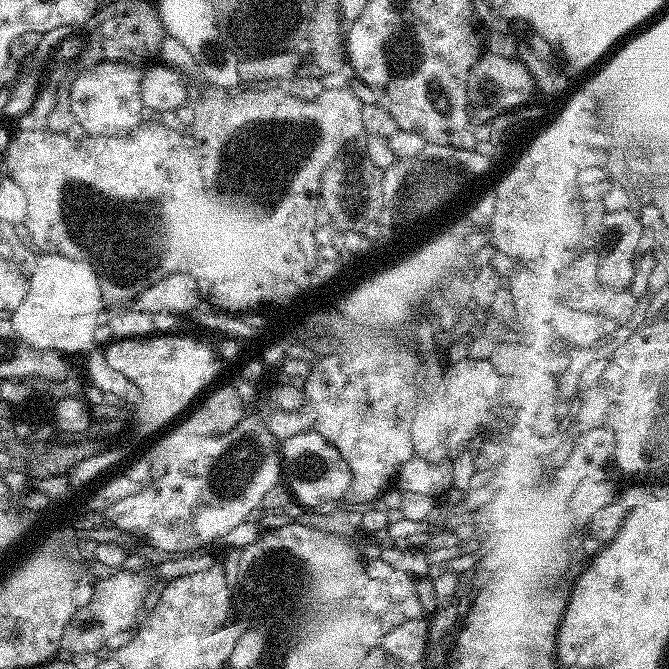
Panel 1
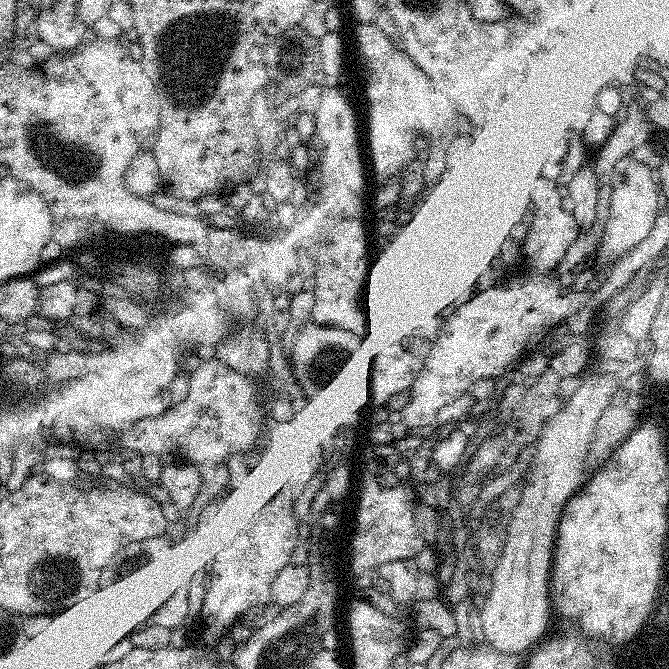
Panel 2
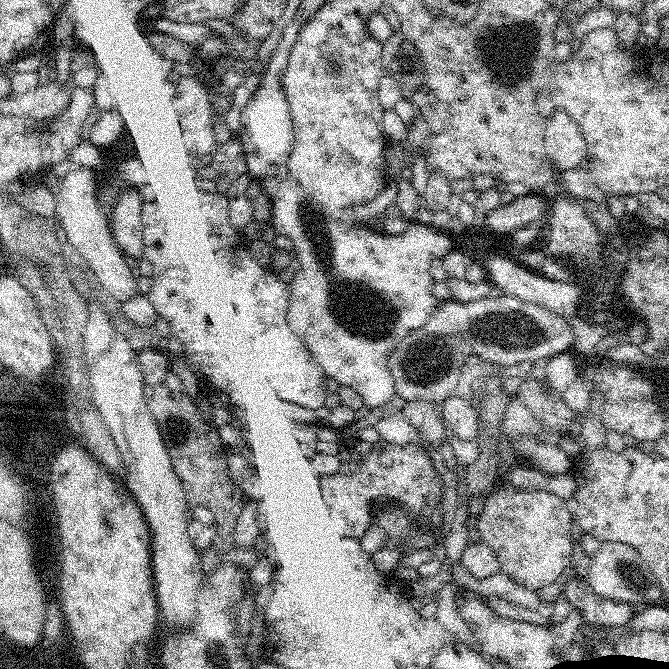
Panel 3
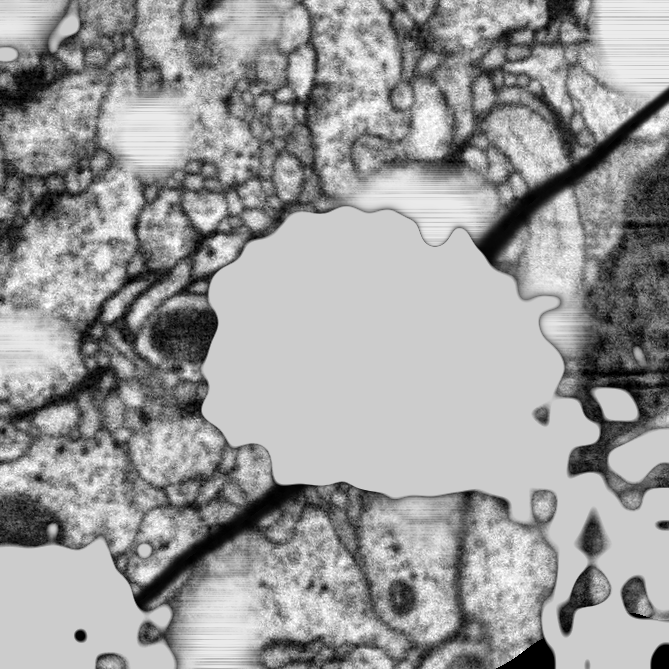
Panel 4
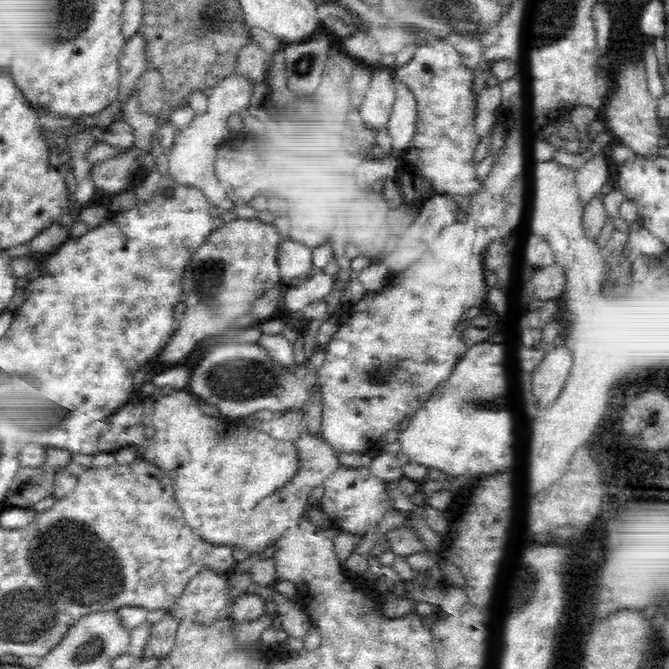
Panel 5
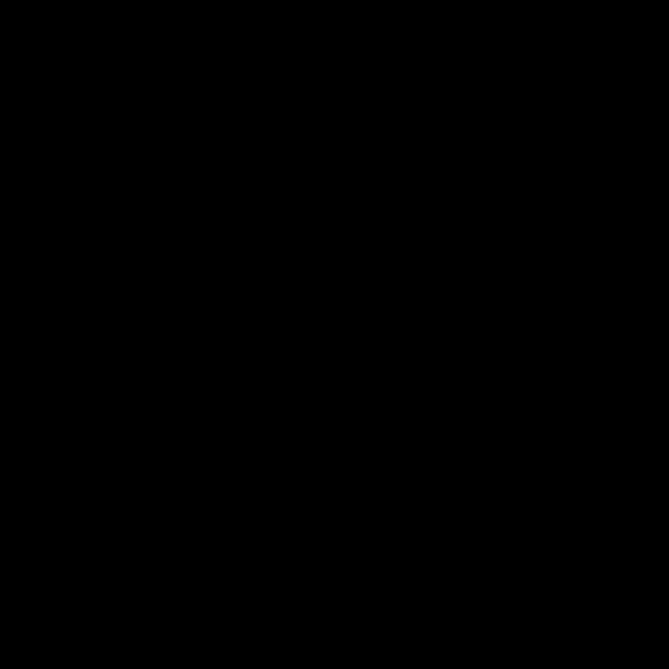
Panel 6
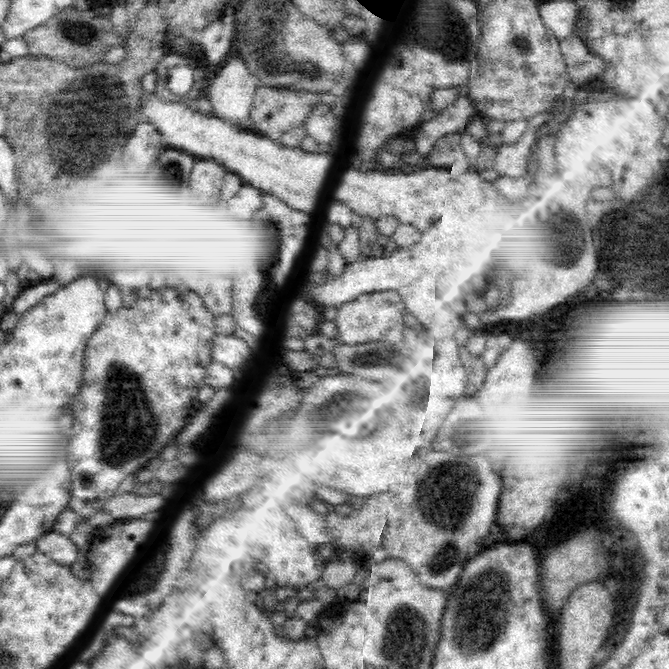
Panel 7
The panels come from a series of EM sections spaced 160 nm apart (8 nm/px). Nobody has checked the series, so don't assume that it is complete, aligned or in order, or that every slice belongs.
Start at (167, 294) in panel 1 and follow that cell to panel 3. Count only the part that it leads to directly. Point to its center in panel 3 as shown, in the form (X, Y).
(564, 144)

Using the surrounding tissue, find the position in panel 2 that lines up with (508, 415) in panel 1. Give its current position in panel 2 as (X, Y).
(529, 334)

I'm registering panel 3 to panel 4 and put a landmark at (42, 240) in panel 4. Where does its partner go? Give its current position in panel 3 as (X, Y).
(650, 239)

